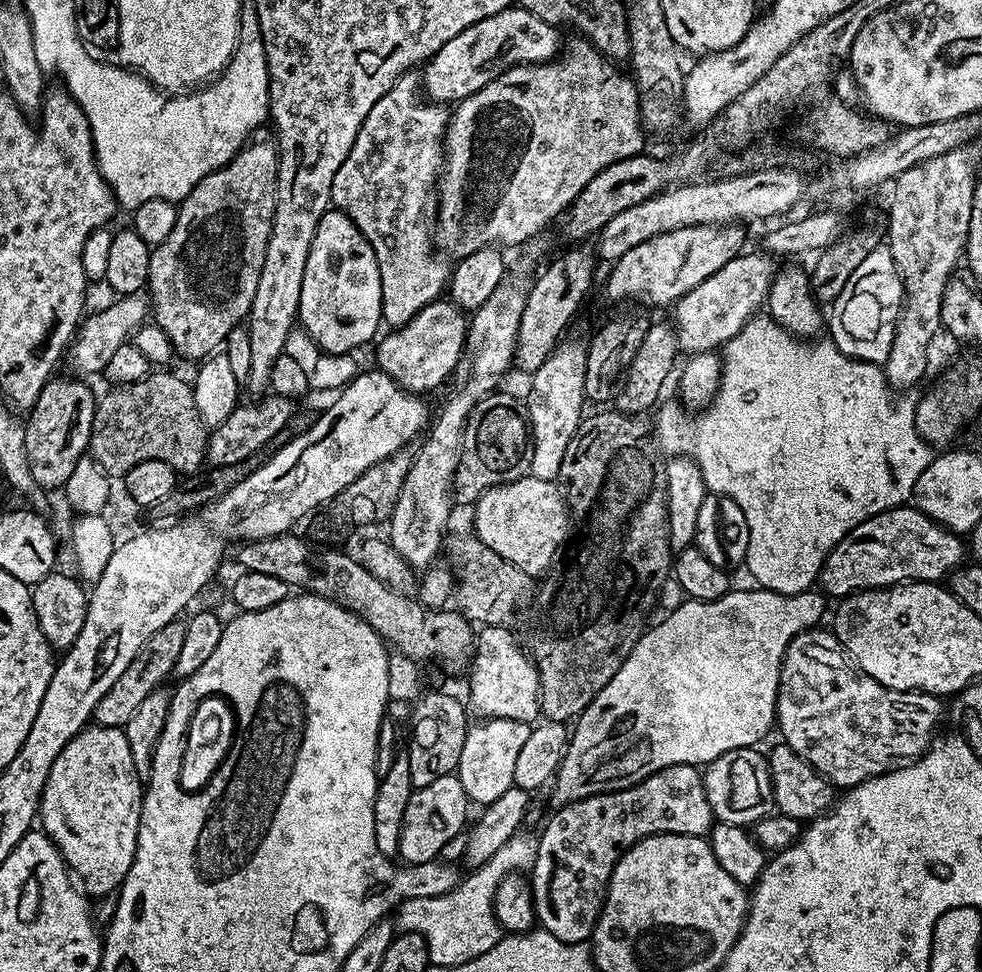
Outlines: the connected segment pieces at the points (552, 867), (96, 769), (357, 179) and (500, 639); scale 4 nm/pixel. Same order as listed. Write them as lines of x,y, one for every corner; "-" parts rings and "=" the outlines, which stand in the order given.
695,764
670,765
634,786
573,800
570,804
559,805
555,811
549,818
544,833
538,836
537,861
530,873
530,883
532,904
536,908
539,927
545,928
547,932
554,934
554,938
567,944
591,941
592,931
596,928
600,911
608,898
608,883
614,866
630,846
647,836
667,832
707,837
714,823
710,802
706,802
704,777
=
86,726
65,746
62,754
54,758
54,766
50,766
46,786
40,795
38,824
52,839
71,875
89,897
99,898
117,891
126,878
136,853
144,794
145,789
135,773
130,742
123,728
=
419,71
403,72
396,77
394,86
390,86
390,90
386,90
374,106
370,106
370,114
366,114
354,138
354,146
350,146
350,154
346,154
346,162
342,162
342,166
338,166
338,174
334,174
332,204
335,211
346,213
350,222
362,230
378,258
382,278
382,320
389,329
400,328
410,322
422,306
441,299
450,284
449,261
443,255
436,256
433,221
431,224
424,220
428,216
428,207
431,204
433,207
434,193
446,163
444,133
448,131
449,115
445,105
429,102
422,95
=
484,626
474,640
474,651
468,676
468,700
477,717
489,720
513,720
532,726
541,719
540,675
531,655
516,645
504,626

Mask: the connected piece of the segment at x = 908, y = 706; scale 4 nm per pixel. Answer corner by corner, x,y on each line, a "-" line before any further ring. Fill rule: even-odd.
820,631
799,632
784,650
784,665
780,667
780,685
776,695
776,724
778,725
778,732
780,728
781,734
784,735
781,736
783,743
794,749
803,760
810,762
810,766
814,766
814,770
818,770
818,774
822,774
833,786
840,790
853,788
855,784
866,782
872,776
881,776
882,773
893,767
894,761
892,759
895,756
901,756
901,761
908,762
915,757
924,755
937,735
936,723
940,720
941,701
928,692
899,692
893,688
882,686
882,682
870,678
861,668
856,667
851,656
845,653
844,649
836,643
827,631
824,631
825,633

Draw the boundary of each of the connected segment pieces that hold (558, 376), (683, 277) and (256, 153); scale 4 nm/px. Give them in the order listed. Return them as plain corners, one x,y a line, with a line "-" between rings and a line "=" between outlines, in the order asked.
561,339
560,343
542,362
537,372
531,373
532,389
526,395
528,423
532,425
532,446
528,458
528,470
534,478
555,481
562,470
562,458
566,458
566,446
578,430
585,415
586,354
587,347
576,340
=
735,223
721,225
692,225
682,229
670,230
668,233
660,233
646,242
642,246
634,246
634,250
626,250
620,260
611,265
612,273
608,276
608,296
612,300
624,300
627,296
640,296
644,304
668,304
675,305
677,300
682,298
698,282
706,282
710,274
722,270
726,262
730,262
735,256
741,255
744,244
743,227
=
271,139
255,140
245,144
240,153
225,168
219,168
206,174
206,178
202,178
202,182
198,182
194,186
194,190
190,190
190,194
184,200
179,201
174,230
170,230
166,242
152,248
150,274
146,289
147,295
150,297
150,312
154,317
154,323
162,329
168,341
172,343
177,357
185,356
188,360
200,362
213,355
219,349
216,347
219,344
221,347
227,341
230,330
236,328
247,317
250,306
254,302
254,290
258,290
258,274
262,274
262,262
266,262
266,246
270,238
274,206
276,205
276,171
280,161
280,154
276,151
276,145

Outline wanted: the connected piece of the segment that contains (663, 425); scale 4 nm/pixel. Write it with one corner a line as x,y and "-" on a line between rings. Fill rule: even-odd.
757,314
746,322
746,326
742,326
738,334
734,334
734,338
730,338
727,344
723,345
720,385
712,403
696,415
689,414
679,403
661,403
655,413
657,416
656,424
654,420
654,436
659,447
665,453
669,452
667,454
669,457
686,456
695,460
696,465
702,470
702,478
709,493
734,498
734,502
742,506
742,514
746,514
746,526
750,530
746,569
748,568
749,574
756,579
753,581
759,587
768,592
793,596
799,592
809,591
817,583
822,562
826,562
830,550
834,550
834,546
838,546
838,542
842,542
842,538
846,538
846,534
850,534
854,526
866,522
866,518
874,514
899,508
905,502
911,501
914,486
918,478
922,478
922,470
930,466
934,448
918,434
916,429
916,400
910,398
892,401
892,396
894,389
888,385
881,365
855,360
842,354
838,346
828,338
816,338
809,342
807,339
794,337
782,326
778,326
778,322
774,322
771,316

